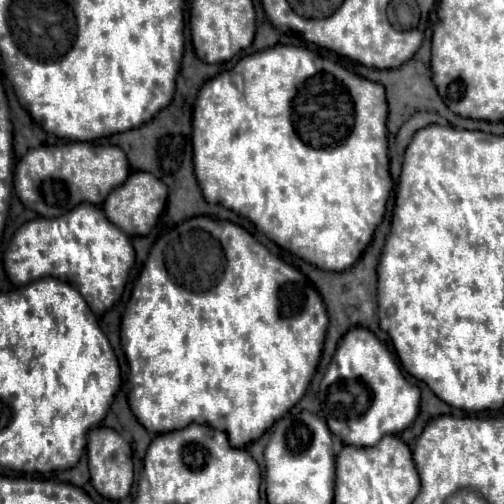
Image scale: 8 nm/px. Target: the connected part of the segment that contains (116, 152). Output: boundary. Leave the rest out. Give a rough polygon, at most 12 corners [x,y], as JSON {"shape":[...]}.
{"shape":[[45,145],[16,164],[14,192],[56,218],[100,206],[128,174],[118,146]]}

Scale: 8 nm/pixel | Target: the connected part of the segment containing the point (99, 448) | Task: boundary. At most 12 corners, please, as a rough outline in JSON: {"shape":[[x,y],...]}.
{"shape":[[92,428],[88,468],[100,496],[122,500],[134,482],[130,444]]}

